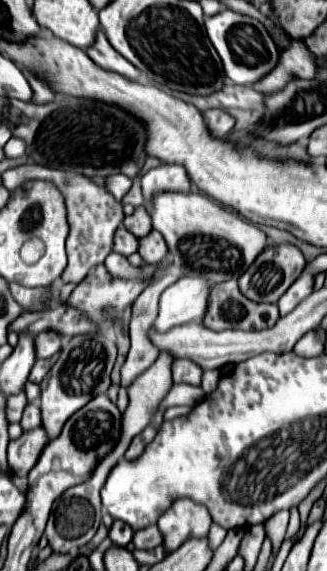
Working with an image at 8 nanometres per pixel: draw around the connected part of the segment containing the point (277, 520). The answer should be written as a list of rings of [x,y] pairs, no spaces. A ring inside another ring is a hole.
[[[283,509],[283,511],[277,511],[273,517],[269,517],[265,521],[265,529],[267,529],[267,535],[271,537],[273,541],[273,551],[277,551],[283,543],[283,537],[285,537],[285,531],[287,531],[287,523],[289,523],[289,511]]]

